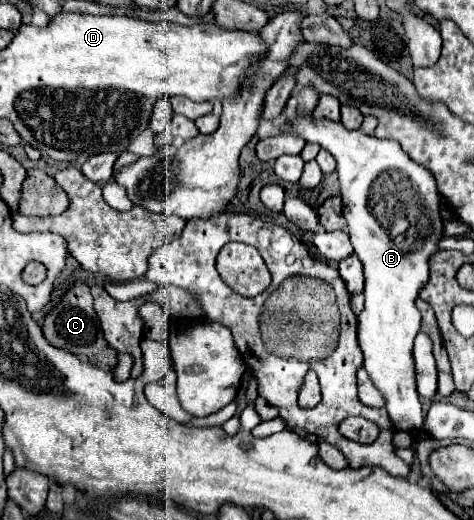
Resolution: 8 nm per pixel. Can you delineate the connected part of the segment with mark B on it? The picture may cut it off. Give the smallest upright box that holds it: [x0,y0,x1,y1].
[286,116,444,432]

